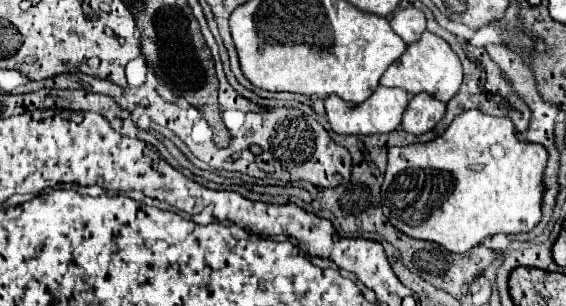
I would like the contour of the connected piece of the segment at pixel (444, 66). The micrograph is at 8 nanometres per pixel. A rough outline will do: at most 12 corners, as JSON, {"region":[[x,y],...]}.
{"region":[[424,31],[380,85],[450,101],[462,85],[458,55]]}

